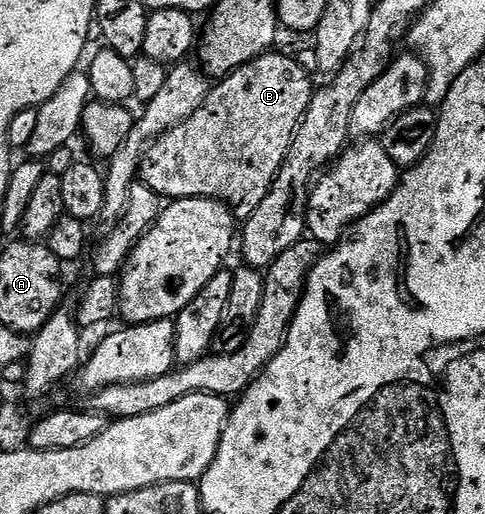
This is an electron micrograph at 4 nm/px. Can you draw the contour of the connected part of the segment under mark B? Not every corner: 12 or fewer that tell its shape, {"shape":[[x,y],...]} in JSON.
{"shape":[[268,53],[156,137],[138,178],[167,201],[265,201],[313,94]]}

